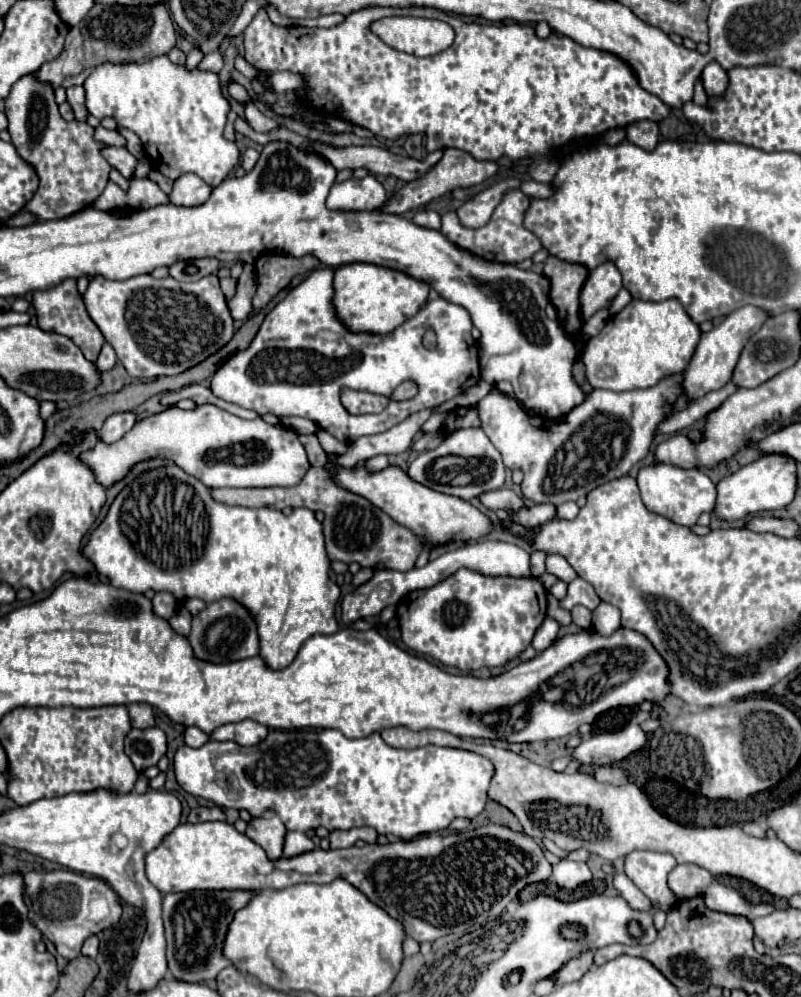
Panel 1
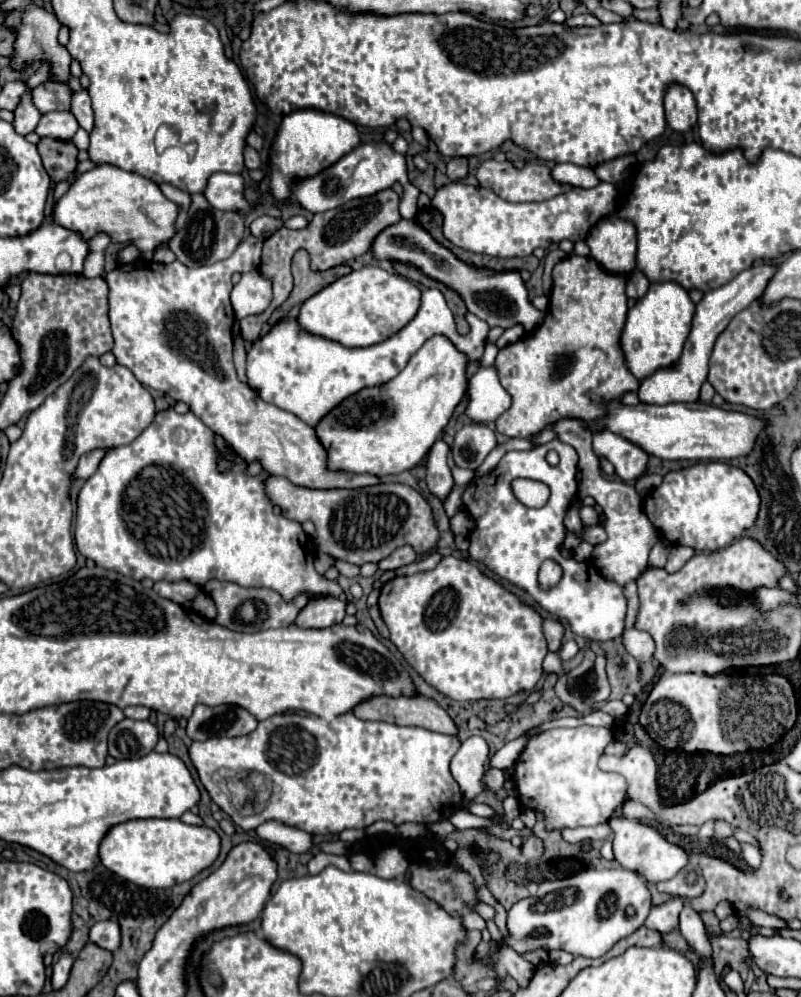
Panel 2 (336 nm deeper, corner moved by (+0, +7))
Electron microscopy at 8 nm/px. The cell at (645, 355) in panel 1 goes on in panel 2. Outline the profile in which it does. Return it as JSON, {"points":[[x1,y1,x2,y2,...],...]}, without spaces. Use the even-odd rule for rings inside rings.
{"points":[[652,283,648,293,628,309,624,333,620,335,620,347,624,353,624,363,636,379,646,379,654,371,672,365,688,339,694,317,694,303,688,297,688,291,678,283]]}

